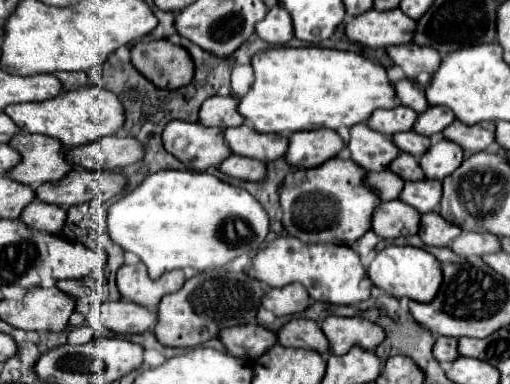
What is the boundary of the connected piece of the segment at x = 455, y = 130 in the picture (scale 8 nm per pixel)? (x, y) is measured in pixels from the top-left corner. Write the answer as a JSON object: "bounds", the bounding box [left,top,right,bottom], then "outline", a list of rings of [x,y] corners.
{"bounds":[442,120,494,152],"outline":[[[454,120],[450,128],[446,128],[442,134],[444,138],[454,140],[462,148],[478,152],[494,144],[494,122],[478,122],[474,126],[468,126],[468,124],[462,124],[460,120]]]}

